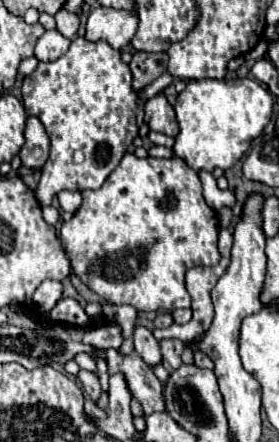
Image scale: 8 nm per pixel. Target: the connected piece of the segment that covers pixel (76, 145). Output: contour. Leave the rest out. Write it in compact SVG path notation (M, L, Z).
M76 37L66 55L52 63L38 63L38 67L24 77L22 83L22 99L28 115L36 115L48 135L50 135L50 157L42 167L40 185L36 197L42 207L50 205L52 197L58 195L62 189L100 189L106 177L114 171L114 167L124 157L126 149L132 145L134 137L138 135L140 119L144 109L140 105L138 93L132 91L132 73L126 63L120 59L120 51L112 49L108 43L98 41L90 43L84 37Z

